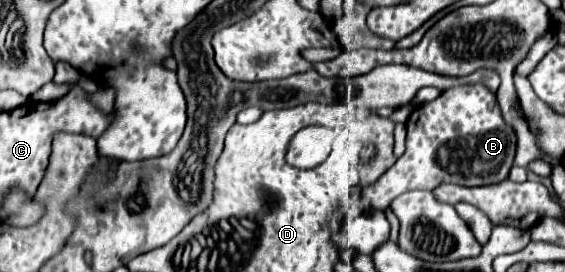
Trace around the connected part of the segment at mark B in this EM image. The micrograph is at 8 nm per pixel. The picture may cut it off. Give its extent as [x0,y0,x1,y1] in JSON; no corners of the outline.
[362,85,516,209]

